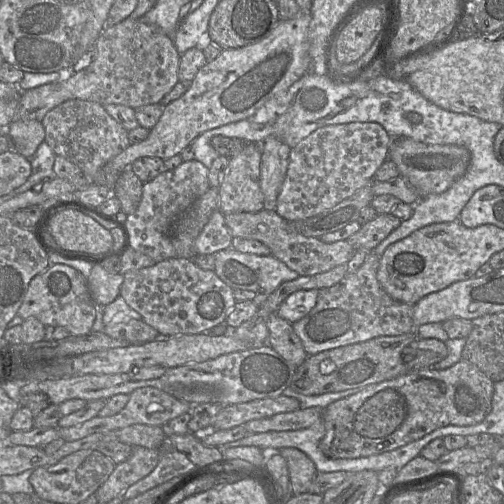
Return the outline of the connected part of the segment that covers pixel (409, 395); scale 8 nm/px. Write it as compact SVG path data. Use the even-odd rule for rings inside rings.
M462 359L449 368L419 369L367 385L322 411L325 436L320 449L333 459L362 458L395 450L442 427L476 425L491 412L494 383Z

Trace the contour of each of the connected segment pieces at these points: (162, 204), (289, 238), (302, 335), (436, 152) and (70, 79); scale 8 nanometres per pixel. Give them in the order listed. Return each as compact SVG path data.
M197 160L181 163L178 167L143 183L142 197L137 210L123 220L129 234L129 246L147 255L154 262L177 257L172 243L172 227L179 216L210 188L209 169Z
M264 208L255 213L237 212L224 214L226 226L233 237L254 239L262 242L271 250L271 254L278 260L285 263L291 270L299 275L315 275L327 272L339 265L346 265L355 253L355 249L347 240L333 243L325 243L319 238L306 237L289 226L288 221L279 216L274 209Z
M369 251L362 266L347 274L337 284L319 290L316 305L302 319L292 323L307 355L380 336L397 336L413 332L413 306L393 299L377 279L380 257Z
M392 138L389 158L402 176L417 191L419 199L441 194L465 175L471 161L468 149L456 145L429 145L411 138Z
M131 17L107 27L95 43L97 58L85 69L78 72L66 72L61 85L71 94L71 99L88 100L107 104L121 104L130 108L160 103L163 97L179 81L178 69L180 53L175 43L160 29Z

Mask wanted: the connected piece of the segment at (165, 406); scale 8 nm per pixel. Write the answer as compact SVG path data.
M154 387L137 388L129 394L128 403L119 413L108 417L96 416L82 424L72 427L59 427L59 434L63 441L72 442L94 433L116 430L134 424L162 426L184 413L190 412L192 406L193 405L190 403L177 399L176 397Z

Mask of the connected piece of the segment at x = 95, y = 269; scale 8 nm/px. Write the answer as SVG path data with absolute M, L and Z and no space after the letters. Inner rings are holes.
M101 264L93 265L87 284L93 301L100 307L113 302L120 295L123 274L107 272Z

